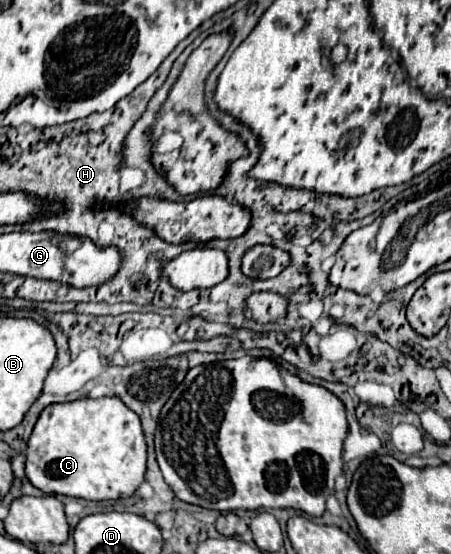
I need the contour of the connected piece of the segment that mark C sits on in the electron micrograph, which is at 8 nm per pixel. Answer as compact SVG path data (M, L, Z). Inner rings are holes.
M106 396L98 400L80 398L74 402L50 404L40 412L32 436L28 440L26 476L36 488L40 488L46 494L54 492L84 500L126 498L132 496L134 490L144 482L144 472L146 472L146 442L140 418L130 408L126 408L126 404L116 396Z

